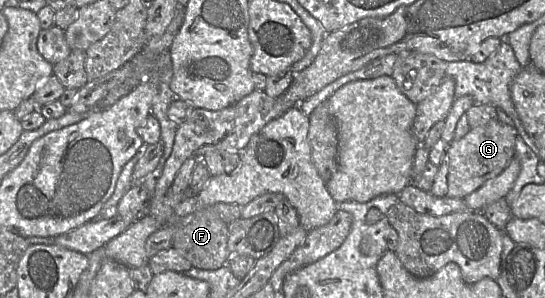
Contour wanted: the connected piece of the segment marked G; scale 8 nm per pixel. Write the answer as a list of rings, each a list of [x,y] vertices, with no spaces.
[[[498,119],[485,125],[471,128],[459,140],[448,144],[441,165],[430,190],[436,197],[464,198],[471,194],[486,181],[498,176],[515,157],[515,140],[518,135],[514,126],[504,124]]]

